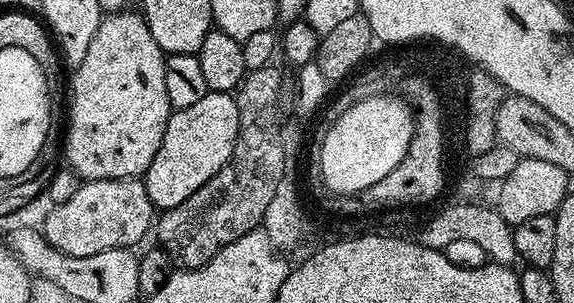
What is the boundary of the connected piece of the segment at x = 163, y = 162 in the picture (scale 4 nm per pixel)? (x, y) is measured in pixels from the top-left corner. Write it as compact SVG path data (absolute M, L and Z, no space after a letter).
M209 91L200 101L194 102L194 106L175 109L168 117L166 134L162 134L162 146L158 146L154 162L150 162L142 177L153 209L178 206L186 202L194 190L210 182L210 178L231 161L238 130L238 106L231 92Z

